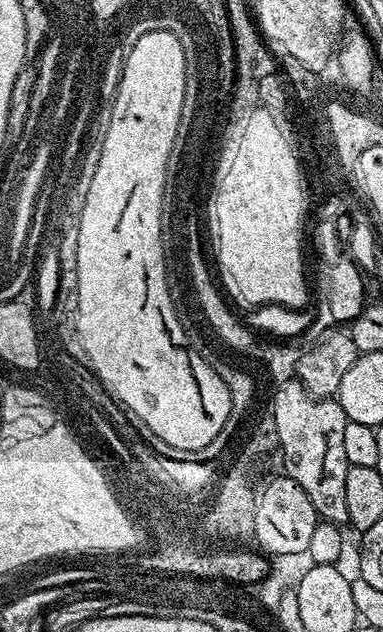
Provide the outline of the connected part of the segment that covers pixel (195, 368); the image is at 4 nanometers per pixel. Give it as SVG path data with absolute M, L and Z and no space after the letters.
M144 32L135 48L128 54L123 67L122 76L118 78L118 89L114 92L114 102L111 105L111 121L108 125L107 136L100 153L100 161L96 165L96 173L91 177L84 205L84 217L78 225L79 245L76 253L79 262L79 311L77 331L84 343L87 354L87 364L97 375L102 386L129 413L136 414L149 426L154 433L168 444L178 449L201 449L208 445L217 435L226 430L229 423L230 395L228 385L210 367L208 361L192 347L186 347L186 339L182 339L182 331L178 331L178 323L174 323L174 311L170 311L170 299L166 299L166 283L162 283L162 251L158 251L158 199L162 195L162 163L166 163L166 151L170 151L170 139L174 139L174 126L180 119L181 109L188 102L186 85L188 82L187 63L178 51L178 36L171 33Z

